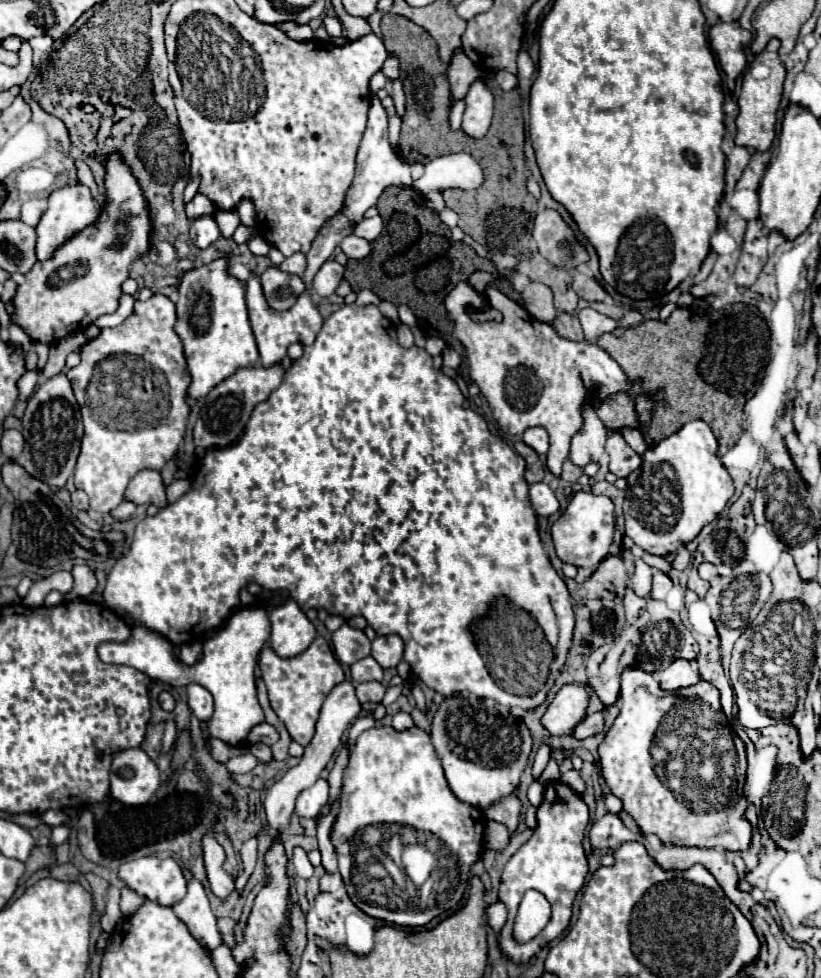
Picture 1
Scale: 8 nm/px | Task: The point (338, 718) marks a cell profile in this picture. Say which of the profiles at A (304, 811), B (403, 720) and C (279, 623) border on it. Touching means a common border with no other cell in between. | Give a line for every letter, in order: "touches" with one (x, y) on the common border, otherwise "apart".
A: touches (302, 791)
B: apart
C: apart

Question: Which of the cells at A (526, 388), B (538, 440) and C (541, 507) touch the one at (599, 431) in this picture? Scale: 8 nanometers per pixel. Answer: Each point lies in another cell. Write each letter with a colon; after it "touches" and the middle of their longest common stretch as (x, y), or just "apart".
A: touches (578, 429)
B: apart
C: apart

